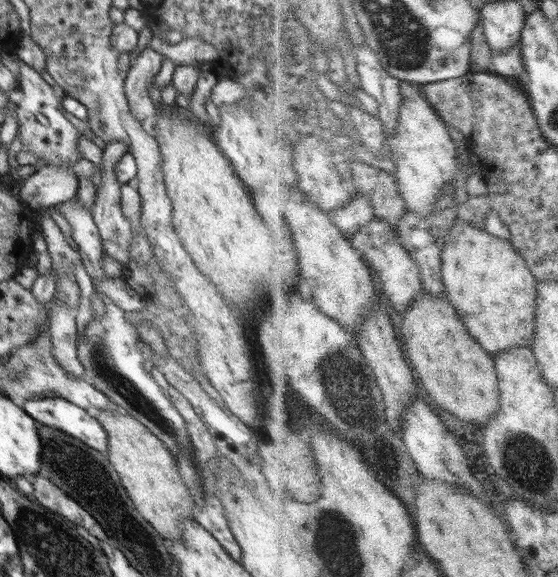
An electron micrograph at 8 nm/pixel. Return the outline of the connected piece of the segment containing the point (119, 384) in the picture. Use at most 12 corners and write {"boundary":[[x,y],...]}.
{"boundary":[[106,313],[78,336],[84,378],[169,448],[204,504],[185,420],[143,368],[135,325]]}

